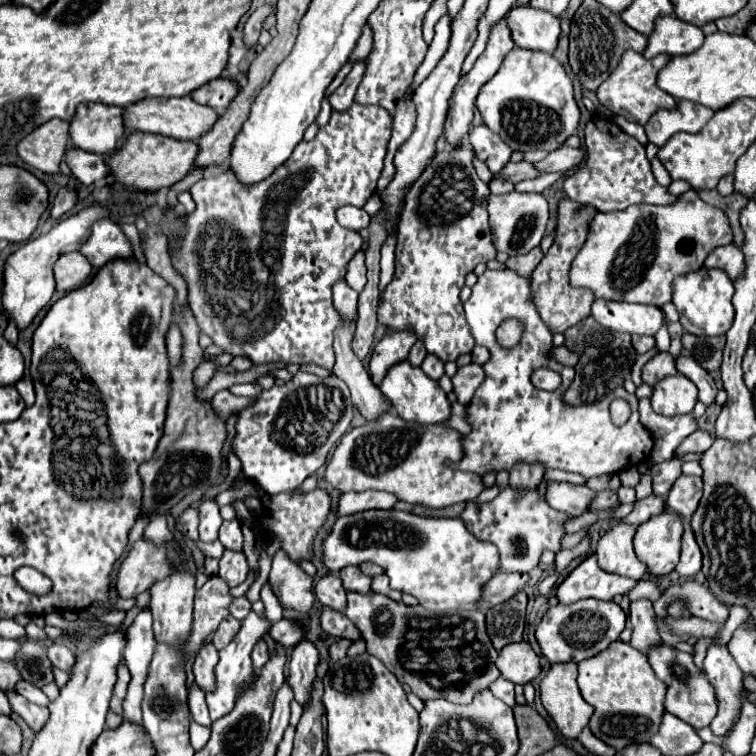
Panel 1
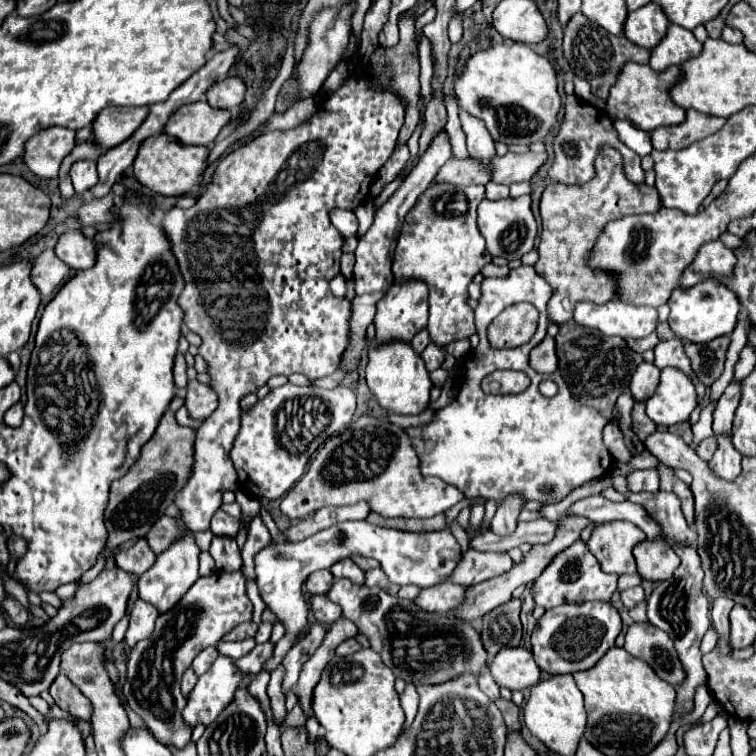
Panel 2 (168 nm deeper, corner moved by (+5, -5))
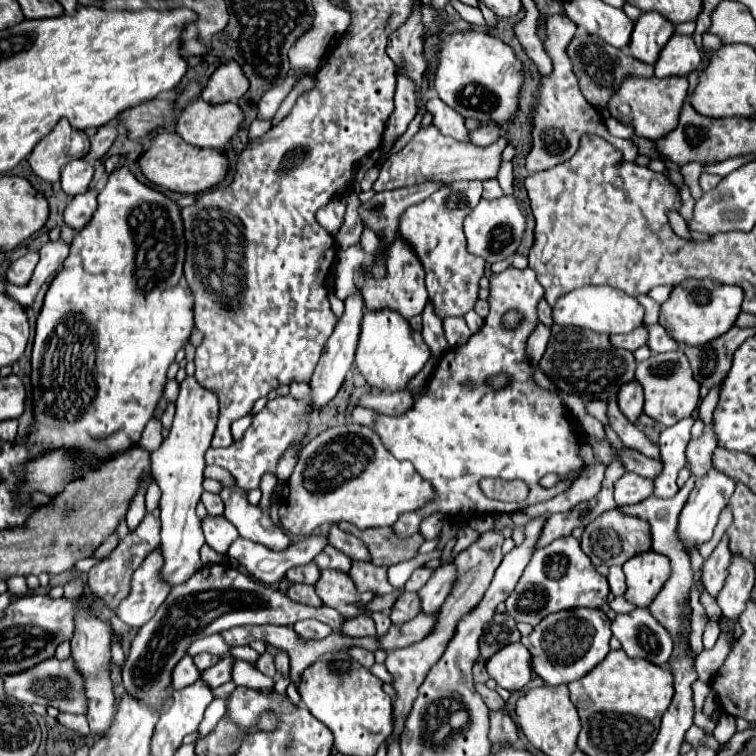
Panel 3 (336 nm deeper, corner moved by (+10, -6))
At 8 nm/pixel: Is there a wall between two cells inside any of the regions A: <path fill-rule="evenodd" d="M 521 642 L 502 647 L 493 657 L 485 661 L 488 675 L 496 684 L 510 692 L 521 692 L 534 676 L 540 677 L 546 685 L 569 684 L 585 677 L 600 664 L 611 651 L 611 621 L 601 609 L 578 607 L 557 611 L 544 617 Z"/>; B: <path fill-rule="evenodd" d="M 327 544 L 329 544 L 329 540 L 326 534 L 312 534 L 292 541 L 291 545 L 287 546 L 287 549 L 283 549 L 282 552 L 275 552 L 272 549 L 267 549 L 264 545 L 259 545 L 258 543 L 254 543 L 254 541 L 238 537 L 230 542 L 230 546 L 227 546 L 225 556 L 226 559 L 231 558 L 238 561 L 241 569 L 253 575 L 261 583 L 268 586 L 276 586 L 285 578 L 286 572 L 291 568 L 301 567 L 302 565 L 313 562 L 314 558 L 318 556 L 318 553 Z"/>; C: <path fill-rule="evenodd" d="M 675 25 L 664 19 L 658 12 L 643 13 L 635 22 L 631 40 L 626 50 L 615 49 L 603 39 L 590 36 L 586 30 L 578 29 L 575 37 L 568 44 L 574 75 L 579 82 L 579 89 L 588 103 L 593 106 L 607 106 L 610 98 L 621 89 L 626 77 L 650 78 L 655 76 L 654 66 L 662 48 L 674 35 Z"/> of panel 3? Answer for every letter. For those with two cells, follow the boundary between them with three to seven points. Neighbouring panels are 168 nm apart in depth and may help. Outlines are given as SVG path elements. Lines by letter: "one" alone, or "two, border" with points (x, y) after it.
A: two, border (521, 641), (531, 657), (532, 673), (534, 675)
B: one
C: two, border (625, 51), (639, 60), (652, 66)

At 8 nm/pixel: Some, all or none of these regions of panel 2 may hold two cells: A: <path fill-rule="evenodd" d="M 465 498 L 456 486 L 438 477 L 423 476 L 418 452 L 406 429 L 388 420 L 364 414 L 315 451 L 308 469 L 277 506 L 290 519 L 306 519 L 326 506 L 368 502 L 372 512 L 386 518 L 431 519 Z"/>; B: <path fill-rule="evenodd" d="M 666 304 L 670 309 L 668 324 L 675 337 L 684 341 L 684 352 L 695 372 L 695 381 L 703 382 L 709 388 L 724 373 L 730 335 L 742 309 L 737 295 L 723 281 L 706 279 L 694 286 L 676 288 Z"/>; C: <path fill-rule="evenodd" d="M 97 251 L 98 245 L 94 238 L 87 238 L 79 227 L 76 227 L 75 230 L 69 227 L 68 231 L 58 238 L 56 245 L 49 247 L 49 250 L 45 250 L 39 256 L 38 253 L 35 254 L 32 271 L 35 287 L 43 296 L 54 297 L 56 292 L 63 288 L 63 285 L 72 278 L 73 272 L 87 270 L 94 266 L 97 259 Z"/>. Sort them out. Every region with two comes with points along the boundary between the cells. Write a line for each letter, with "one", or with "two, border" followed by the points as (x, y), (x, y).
A: one
B: two, border (729, 335), (721, 335), (702, 343), (684, 341)
C: two, border (52, 247), (54, 253), (73, 271)

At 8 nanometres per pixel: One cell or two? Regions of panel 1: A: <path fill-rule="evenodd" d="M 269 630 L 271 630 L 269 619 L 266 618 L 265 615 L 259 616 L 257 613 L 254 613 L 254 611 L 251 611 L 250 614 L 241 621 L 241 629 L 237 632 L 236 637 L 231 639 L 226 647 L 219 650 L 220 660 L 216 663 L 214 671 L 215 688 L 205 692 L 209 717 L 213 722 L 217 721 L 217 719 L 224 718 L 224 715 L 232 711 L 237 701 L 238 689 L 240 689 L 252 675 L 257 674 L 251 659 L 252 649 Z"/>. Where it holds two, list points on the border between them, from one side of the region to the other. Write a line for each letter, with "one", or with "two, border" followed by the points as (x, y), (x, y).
A: one

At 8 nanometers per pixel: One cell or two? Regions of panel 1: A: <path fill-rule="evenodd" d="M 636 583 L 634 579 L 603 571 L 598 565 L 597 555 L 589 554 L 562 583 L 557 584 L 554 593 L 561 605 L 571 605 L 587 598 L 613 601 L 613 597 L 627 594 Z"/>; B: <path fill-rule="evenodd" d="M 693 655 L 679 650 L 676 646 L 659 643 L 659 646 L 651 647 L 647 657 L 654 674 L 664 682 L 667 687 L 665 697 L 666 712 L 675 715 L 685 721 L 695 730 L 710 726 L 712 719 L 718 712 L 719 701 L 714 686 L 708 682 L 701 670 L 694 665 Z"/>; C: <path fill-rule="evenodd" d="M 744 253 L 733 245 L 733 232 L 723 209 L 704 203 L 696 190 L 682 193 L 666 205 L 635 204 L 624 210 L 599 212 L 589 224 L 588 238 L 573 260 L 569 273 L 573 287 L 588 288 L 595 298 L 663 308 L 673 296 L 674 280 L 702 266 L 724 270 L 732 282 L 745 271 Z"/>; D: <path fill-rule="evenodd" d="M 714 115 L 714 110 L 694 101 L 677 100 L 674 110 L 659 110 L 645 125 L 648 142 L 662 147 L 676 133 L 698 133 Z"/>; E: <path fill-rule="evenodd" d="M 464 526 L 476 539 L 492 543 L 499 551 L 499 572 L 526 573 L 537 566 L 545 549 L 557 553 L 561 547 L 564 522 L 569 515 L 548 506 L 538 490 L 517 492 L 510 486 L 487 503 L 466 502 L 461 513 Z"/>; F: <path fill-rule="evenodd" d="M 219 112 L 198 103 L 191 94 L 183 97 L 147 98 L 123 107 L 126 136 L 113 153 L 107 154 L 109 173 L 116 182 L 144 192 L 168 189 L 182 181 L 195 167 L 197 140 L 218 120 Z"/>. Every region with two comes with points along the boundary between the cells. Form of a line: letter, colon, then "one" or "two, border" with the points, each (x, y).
A: one
B: one
C: two, border (732, 243), (729, 242), (716, 246), (705, 257), (703, 265)
D: one
E: one
F: two, border (127, 133), (140, 130), (196, 142)

